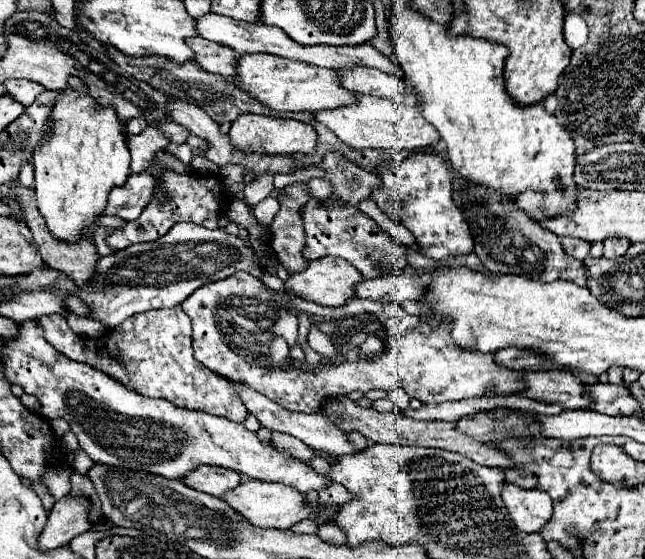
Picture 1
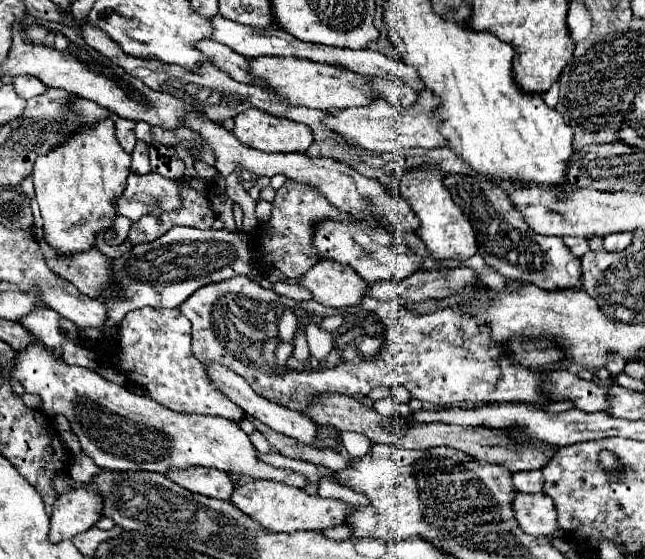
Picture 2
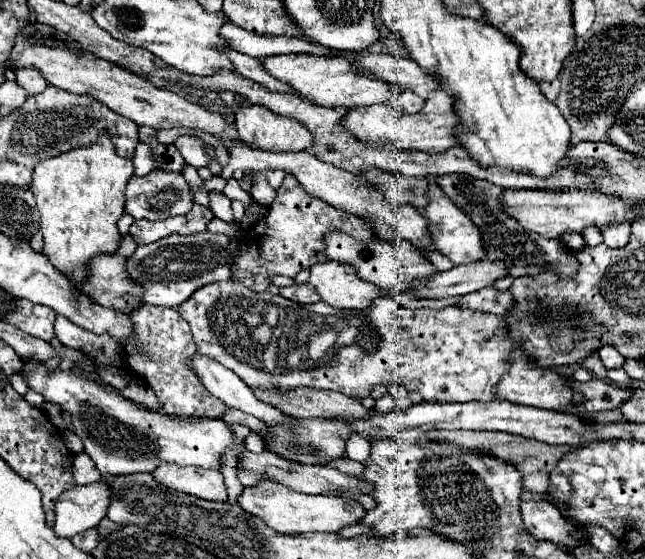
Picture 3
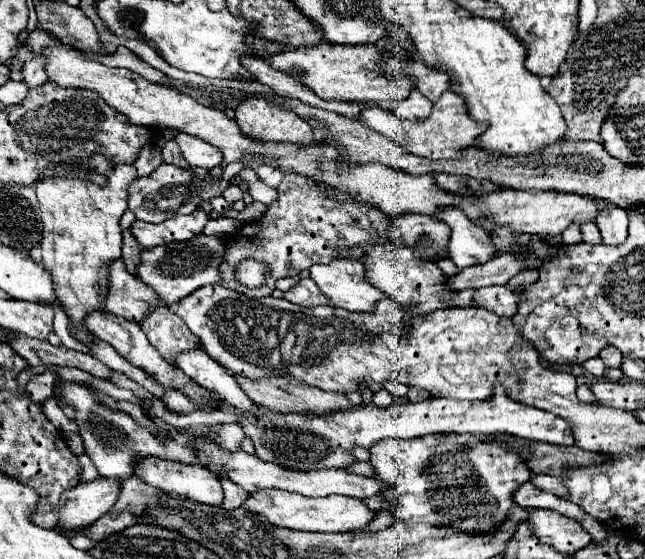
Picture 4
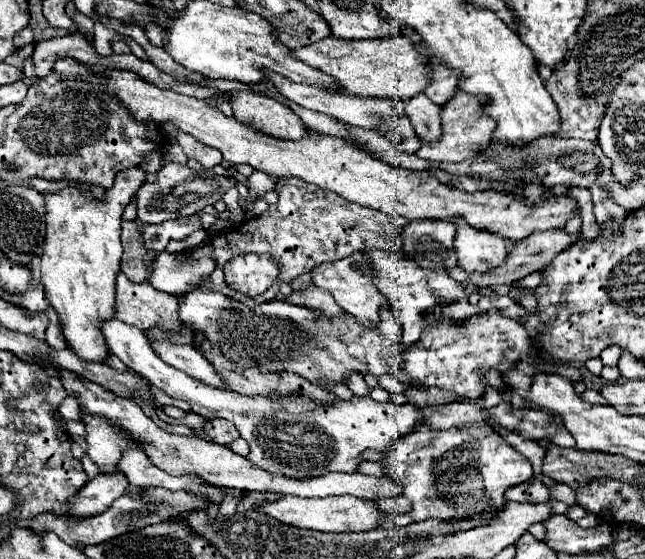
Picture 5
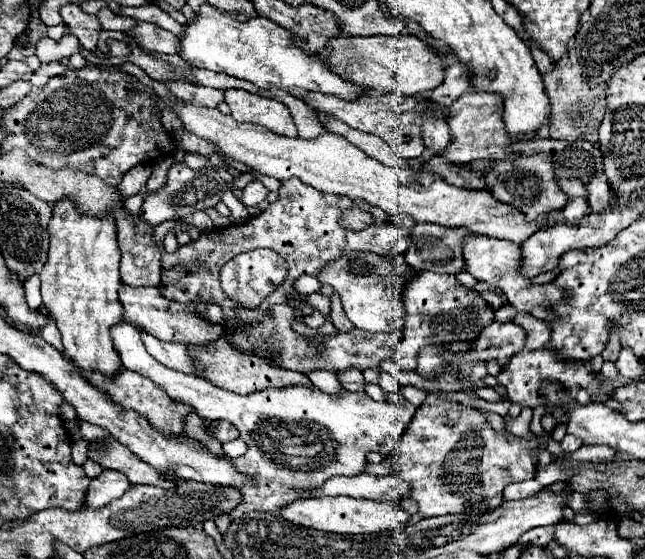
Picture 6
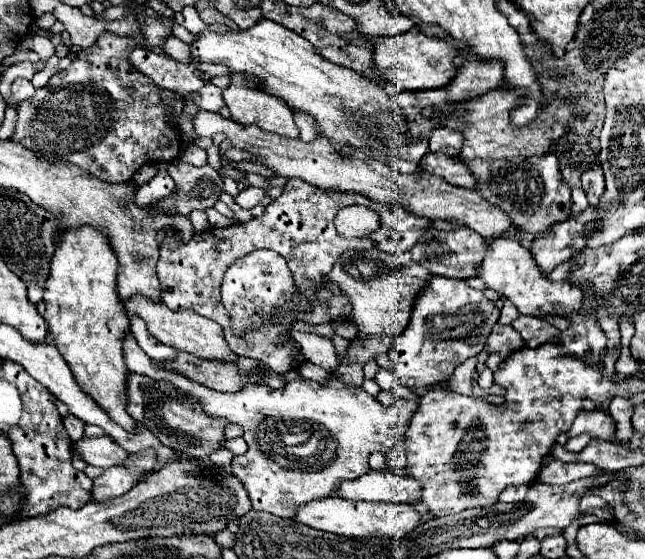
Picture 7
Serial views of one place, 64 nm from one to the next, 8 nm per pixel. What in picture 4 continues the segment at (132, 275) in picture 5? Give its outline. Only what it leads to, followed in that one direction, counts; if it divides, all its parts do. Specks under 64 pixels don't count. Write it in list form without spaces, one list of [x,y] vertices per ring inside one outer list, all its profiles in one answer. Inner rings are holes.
[[[124,230],[122,234],[124,234],[122,260],[124,260],[126,268],[128,268],[128,272],[134,274],[134,268],[136,268],[136,264],[138,264],[138,260],[140,260],[140,250],[142,250],[142,248],[140,248],[140,244],[136,242],[136,238],[130,234],[130,230]]]

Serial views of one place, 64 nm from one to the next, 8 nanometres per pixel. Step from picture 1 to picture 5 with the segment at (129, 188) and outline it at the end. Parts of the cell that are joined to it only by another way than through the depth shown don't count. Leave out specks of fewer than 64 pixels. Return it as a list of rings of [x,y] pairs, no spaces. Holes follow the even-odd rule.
[[[166,164],[158,170],[156,182],[144,182],[136,192],[136,206],[138,206],[138,218],[146,224],[162,224],[164,220],[174,220],[180,216],[192,216],[200,212],[204,206],[218,202],[228,188],[236,184],[234,178],[218,176],[214,170],[200,170],[194,172],[188,166],[180,164]]]

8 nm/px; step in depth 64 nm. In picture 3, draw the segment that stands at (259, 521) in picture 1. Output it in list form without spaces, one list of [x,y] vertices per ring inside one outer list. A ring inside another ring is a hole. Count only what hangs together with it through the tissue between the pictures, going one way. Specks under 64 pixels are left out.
[[[262,480],[254,488],[244,488],[240,498],[236,500],[240,508],[248,514],[260,516],[266,520],[270,528],[284,534],[300,534],[300,532],[336,532],[344,526],[356,524],[364,516],[364,508],[354,500],[340,496],[308,496],[296,492],[292,488],[284,488],[282,484],[274,484],[274,480]]]

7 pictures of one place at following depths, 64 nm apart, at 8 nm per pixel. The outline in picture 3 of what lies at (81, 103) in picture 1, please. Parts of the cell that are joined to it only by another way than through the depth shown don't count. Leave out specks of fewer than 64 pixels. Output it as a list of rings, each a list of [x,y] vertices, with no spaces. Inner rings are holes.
[[[106,132],[96,144],[74,148],[64,156],[40,160],[34,168],[30,190],[34,192],[40,212],[44,254],[74,286],[86,278],[86,262],[92,256],[116,252],[120,242],[116,222],[124,214],[124,190],[132,174],[132,160],[116,156],[116,146]]]

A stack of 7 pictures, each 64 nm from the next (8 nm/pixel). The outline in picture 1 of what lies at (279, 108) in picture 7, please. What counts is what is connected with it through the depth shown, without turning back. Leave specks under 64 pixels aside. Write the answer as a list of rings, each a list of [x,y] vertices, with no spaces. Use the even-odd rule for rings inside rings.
[[[242,114],[234,120],[230,128],[232,146],[244,154],[264,152],[264,154],[312,154],[318,146],[318,134],[312,124],[292,120],[292,118],[278,118],[278,116],[260,116],[260,114]]]

